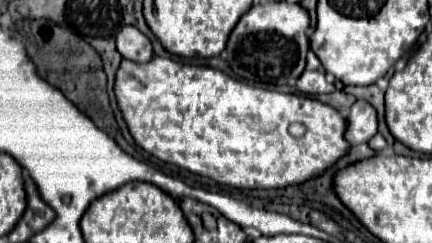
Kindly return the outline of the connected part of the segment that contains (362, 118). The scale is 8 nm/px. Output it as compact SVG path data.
M355 101L347 115L349 127L345 127L345 139L351 145L367 143L377 133L377 113L367 101Z

